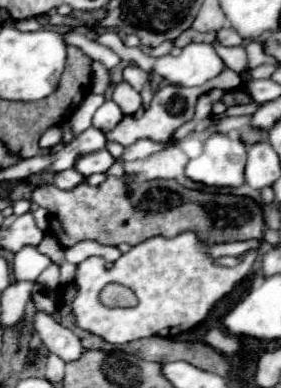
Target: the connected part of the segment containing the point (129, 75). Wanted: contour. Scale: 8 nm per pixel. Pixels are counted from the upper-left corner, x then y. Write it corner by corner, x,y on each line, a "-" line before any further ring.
127,65
125,69
123,69
123,79
135,89
135,91
141,91
141,87
143,87
143,83
147,81
147,71
143,71
143,69
139,69
137,65

